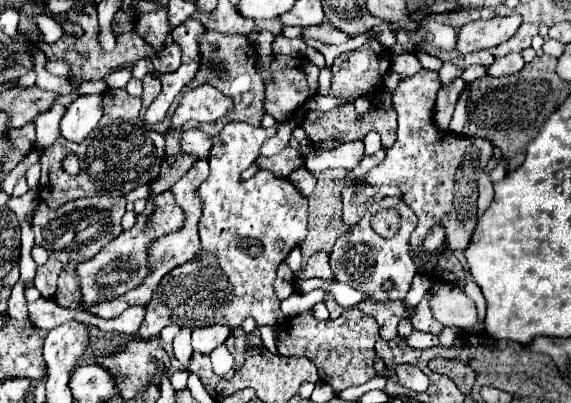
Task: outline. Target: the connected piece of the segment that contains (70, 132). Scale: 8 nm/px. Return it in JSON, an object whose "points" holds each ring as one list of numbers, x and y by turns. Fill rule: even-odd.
{"points":[[83,95,77,97,65,111,61,119,61,137,69,141,83,141,99,123,103,115,101,95]]}

